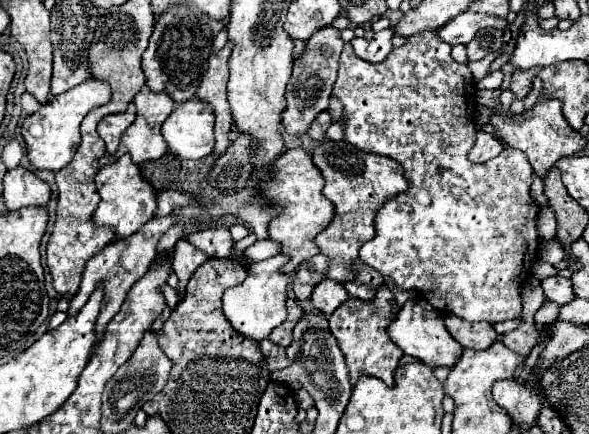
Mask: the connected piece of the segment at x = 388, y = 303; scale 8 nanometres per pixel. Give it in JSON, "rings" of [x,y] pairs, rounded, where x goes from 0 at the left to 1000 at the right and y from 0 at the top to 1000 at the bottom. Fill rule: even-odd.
{"rings":[[[647,657],[640,684],[630,698],[613,689],[589,689],[565,726],[559,726],[559,763],[565,767],[579,813],[586,818],[586,841],[596,859],[596,882],[603,882],[613,864],[630,864],[643,869],[660,892],[671,887],[667,855],[684,823],[684,809],[660,781],[657,753],[664,749],[674,717],[677,703],[671,698],[671,680],[654,657]]]}

